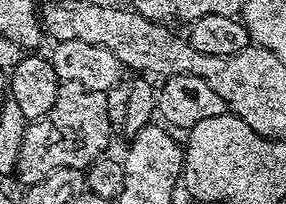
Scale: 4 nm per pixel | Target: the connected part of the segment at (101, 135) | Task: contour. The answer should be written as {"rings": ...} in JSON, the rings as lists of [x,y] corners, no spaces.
{"rings":[[[62,83],[56,105],[52,105],[44,117],[33,120],[26,128],[17,174],[22,175],[23,184],[29,185],[40,178],[40,173],[61,167],[86,169],[107,154],[110,134],[112,128],[108,121],[106,92],[84,89],[84,85],[75,83]]]}

